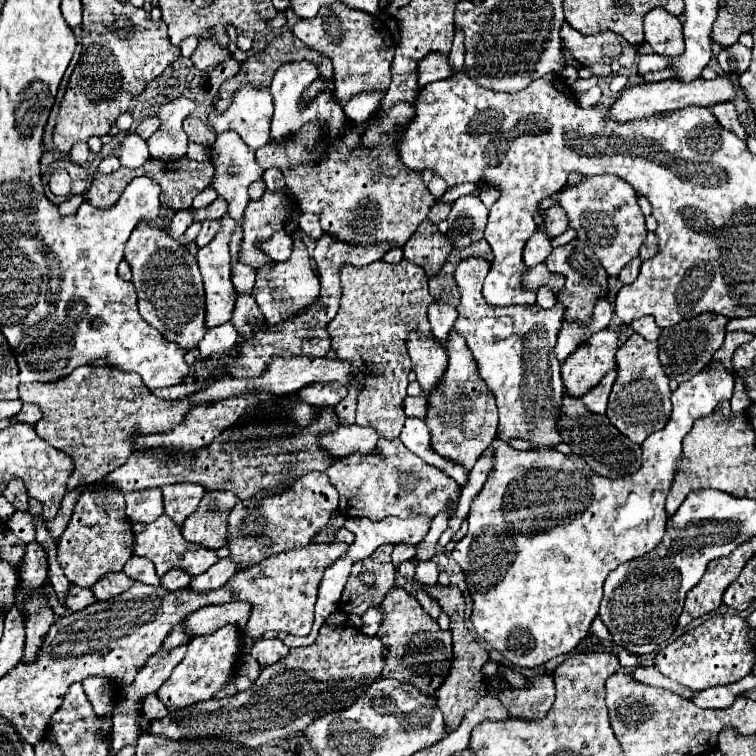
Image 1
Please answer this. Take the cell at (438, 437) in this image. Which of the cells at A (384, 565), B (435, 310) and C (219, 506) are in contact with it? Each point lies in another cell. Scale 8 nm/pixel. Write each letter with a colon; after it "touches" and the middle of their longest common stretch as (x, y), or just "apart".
A: apart
B: touches (448, 337)
C: apart

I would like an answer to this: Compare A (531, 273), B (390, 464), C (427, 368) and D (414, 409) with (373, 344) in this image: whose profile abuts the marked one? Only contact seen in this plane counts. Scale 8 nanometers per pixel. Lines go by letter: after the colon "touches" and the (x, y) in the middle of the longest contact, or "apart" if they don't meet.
A: apart
B: touches (387, 438)
C: touches (407, 348)
D: touches (403, 408)

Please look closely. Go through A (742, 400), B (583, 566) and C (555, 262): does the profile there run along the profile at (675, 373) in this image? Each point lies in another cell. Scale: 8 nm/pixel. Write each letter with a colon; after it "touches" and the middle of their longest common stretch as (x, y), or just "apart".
A: apart
B: touches (697, 372)
C: apart

